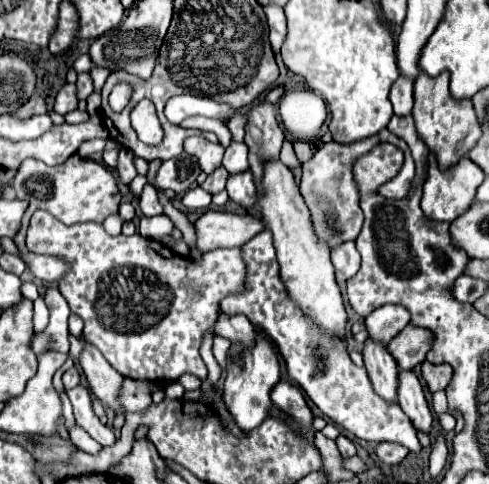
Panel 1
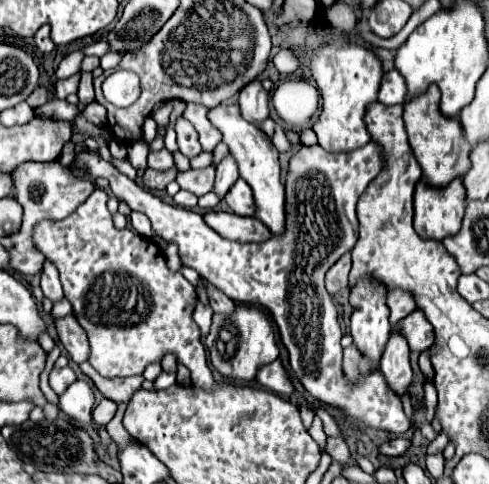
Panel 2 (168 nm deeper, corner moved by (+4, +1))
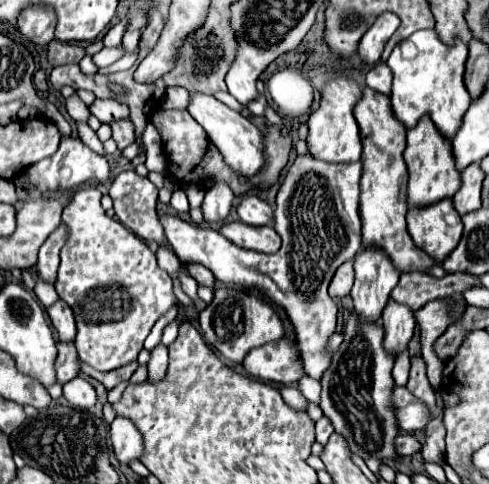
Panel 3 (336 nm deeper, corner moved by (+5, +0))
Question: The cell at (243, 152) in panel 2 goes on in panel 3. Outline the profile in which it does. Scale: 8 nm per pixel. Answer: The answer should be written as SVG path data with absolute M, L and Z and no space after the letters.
M205 94L191 96L191 104L189 104L187 110L203 126L203 130L209 136L209 140L221 152L225 164L229 164L235 174L245 176L249 180L249 178L257 176L263 170L263 166L265 166L265 142L263 142L263 134L261 134L261 130L249 118L245 118L239 112L227 108L217 98L205 96Z

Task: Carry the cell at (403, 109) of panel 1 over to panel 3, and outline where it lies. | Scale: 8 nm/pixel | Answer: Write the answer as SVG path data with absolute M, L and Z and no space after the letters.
M379 62L367 74L367 86L381 92L381 94L387 94L387 96L391 94L391 80L393 80L393 76L391 76L391 70L389 70L389 66L385 62Z

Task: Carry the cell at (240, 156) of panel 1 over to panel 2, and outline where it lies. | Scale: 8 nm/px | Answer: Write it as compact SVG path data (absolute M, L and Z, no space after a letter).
M228 155L222 159L222 163L216 167L216 183L214 183L214 193L224 199L224 195L230 191L230 187L238 179L238 167L234 165L234 159Z

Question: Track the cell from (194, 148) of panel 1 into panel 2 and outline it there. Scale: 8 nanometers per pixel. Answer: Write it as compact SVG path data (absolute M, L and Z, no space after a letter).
M178 117L174 129L176 129L176 137L178 137L178 149L186 157L194 157L194 155L202 153L202 147L198 143L198 133L196 133L196 129L192 127L192 123L188 119Z

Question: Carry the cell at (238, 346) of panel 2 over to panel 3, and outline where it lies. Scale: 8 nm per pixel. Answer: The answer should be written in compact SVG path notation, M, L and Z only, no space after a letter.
M217 288L213 302L199 314L199 324L203 338L235 364L241 364L245 354L249 354L253 348L283 338L283 324L273 306L241 288Z

